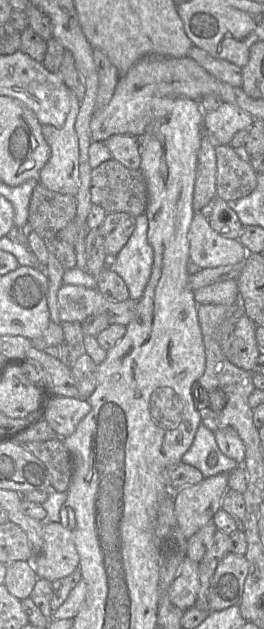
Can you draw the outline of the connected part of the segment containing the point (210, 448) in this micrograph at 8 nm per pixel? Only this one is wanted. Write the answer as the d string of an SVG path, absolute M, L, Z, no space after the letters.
M203 424L198 426L193 443L181 461L199 469L204 478L224 472L230 473L239 466L235 460L226 457L220 451L214 432Z

